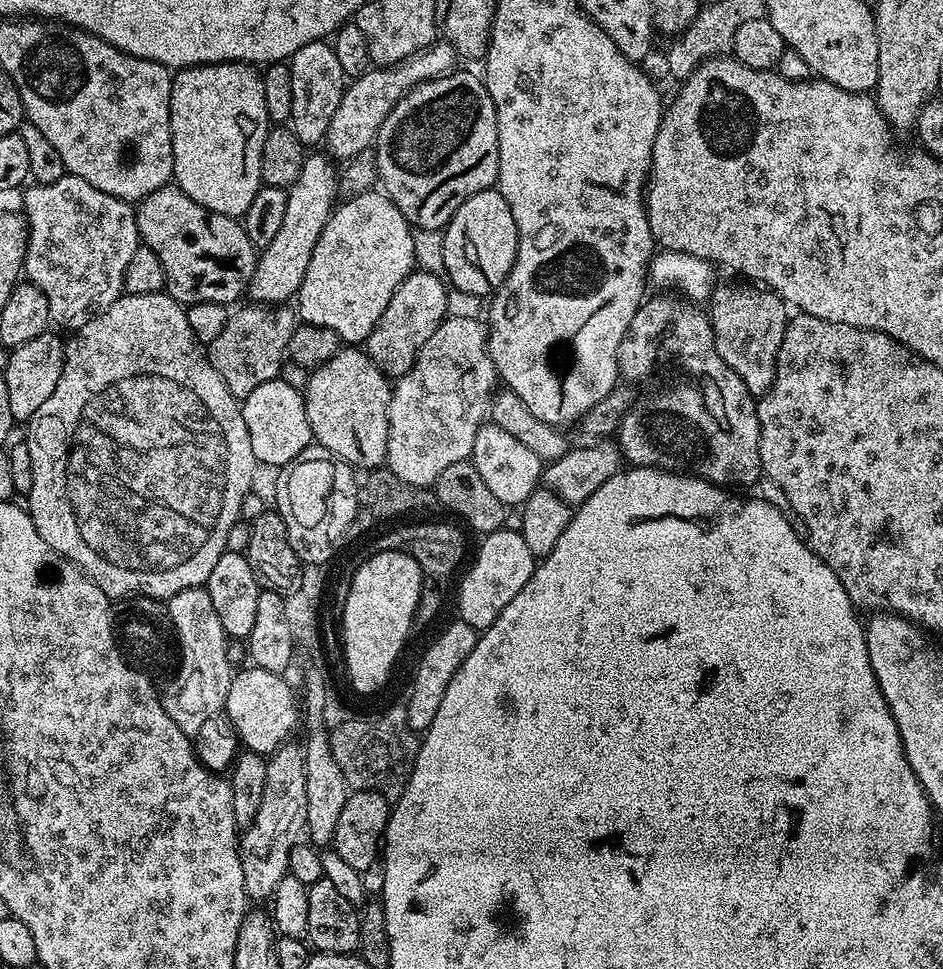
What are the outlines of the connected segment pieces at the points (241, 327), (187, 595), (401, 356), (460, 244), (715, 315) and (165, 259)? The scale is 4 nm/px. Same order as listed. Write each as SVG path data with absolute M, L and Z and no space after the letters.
M255 302L245 305L245 308L237 307L237 312L233 311L229 315L218 338L214 338L214 342L206 348L208 360L214 370L218 370L222 382L226 382L226 390L230 390L230 394L237 398L254 394L254 390L258 390L262 382L270 382L279 377L280 368L286 362L290 334L294 334L298 323L295 307Z
M207 587L182 590L168 599L166 607L178 645L180 669L176 677L162 688L159 697L166 714L174 718L174 726L178 726L178 730L190 738L195 738L209 718L224 712L224 703L230 694L230 682L234 675L232 660L228 657L230 638L222 630L222 621L214 611L214 602L210 602Z
M414 270L394 290L394 298L382 310L382 318L374 326L366 341L366 351L389 378L399 378L414 366L426 338L438 330L438 326L448 316L449 285L435 272Z
M495 187L466 198L443 233L447 283L457 292L491 297L510 274L518 250L518 230L506 198Z
M724 282L717 283L716 287L712 289L710 297L710 305L712 304L710 319L718 346L718 354L722 354L722 362L726 362L726 366L730 366L730 370L734 370L734 374L738 374L738 378L742 378L742 382L746 382L752 397L759 398L774 382L778 350L782 346L782 338L790 319L790 312L784 301L775 292L761 290L756 286L748 287L752 288L731 288Z
M172 182L163 184L154 190L154 194L146 194L135 205L134 211L140 243L158 254L158 262L162 262L164 271L166 291L179 304L187 306L198 302L218 302L232 306L237 303L235 300L239 296L243 297L247 293L252 272L256 269L258 249L250 242L250 238L246 238L244 225L237 217L218 214L198 206L194 198L190 198Z

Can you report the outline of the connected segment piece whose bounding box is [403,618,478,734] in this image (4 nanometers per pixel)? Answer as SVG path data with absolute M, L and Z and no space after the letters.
M453 620L453 624L446 625L437 634L436 641L421 654L420 661L416 664L416 673L412 676L412 689L408 692L408 704L403 705L403 710L408 726L417 734L427 732L430 722L434 722L434 714L438 714L438 705L446 694L446 686L450 686L450 678L454 678L458 666L466 662L478 639L477 629L471 628L465 620Z

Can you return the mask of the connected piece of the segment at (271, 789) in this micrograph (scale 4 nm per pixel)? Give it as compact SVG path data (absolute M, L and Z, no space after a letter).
M289 742L267 757L266 790L258 805L258 814L254 814L254 822L243 829L238 840L242 882L249 901L267 901L271 898L274 886L278 886L278 882L288 875L290 850L305 831L307 798L304 747L303 743Z

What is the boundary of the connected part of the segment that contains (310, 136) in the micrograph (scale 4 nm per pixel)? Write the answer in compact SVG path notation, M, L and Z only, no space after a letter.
M327 39L306 42L302 50L290 57L290 94L293 96L290 105L290 127L298 142L306 146L324 144L324 135L330 130L330 121L338 111L338 102L346 87L346 77L338 63L338 54L334 54Z

